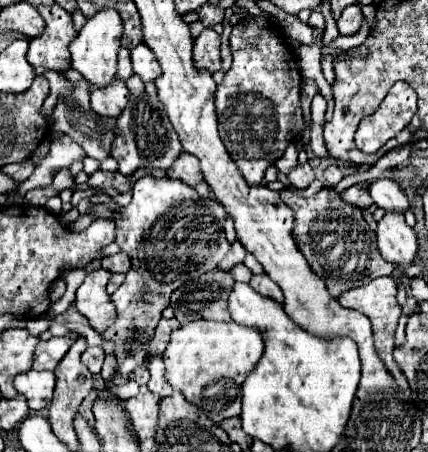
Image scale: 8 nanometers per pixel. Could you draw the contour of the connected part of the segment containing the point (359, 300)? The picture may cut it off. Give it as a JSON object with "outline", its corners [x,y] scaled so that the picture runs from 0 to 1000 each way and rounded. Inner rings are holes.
{"outline":[[[900,611],[900,615],[881,615],[871,624],[862,624],[857,633],[843,633],[843,637],[829,637],[829,642],[815,642],[806,646],[797,659],[792,659],[792,673],[801,681],[820,681],[820,686],[839,686],[843,695],[853,695],[867,717],[871,717],[871,743],[876,743],[876,770],[881,770],[881,783],[890,788],[890,796],[900,801],[904,819],[923,832],[923,845],[932,850],[932,858],[942,867],[956,867],[956,850],[937,823],[937,814],[928,810],[928,801],[918,796],[918,770],[923,770],[923,726],[928,726],[928,712],[932,712],[932,699],[937,699],[937,677],[923,659],[928,650],[928,628],[918,624],[918,615]]]}

